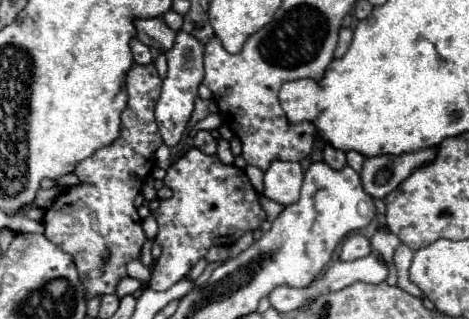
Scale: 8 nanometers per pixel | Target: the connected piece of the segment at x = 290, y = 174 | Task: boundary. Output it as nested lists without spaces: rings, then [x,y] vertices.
[[[274,161],[264,173],[264,195],[284,207],[300,199],[302,187],[302,167],[292,161]]]

